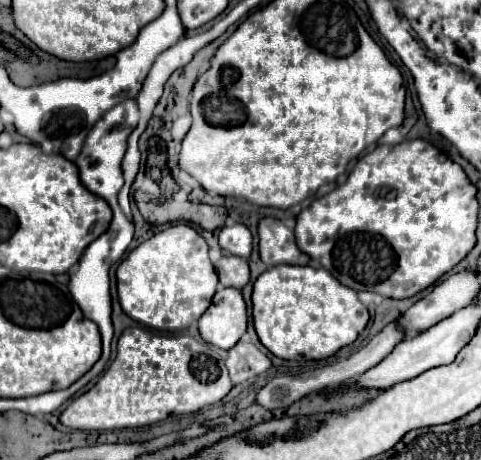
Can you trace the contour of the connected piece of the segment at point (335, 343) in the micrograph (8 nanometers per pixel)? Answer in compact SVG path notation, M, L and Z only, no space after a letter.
M276 265L264 271L254 283L252 303L254 303L252 311L254 327L262 345L276 357L294 361L300 359L318 361L334 355L340 347L354 343L370 319L368 309L360 303L358 293L354 289L338 283L338 279L334 279L328 271L324 271L324 267L314 269L310 265Z

